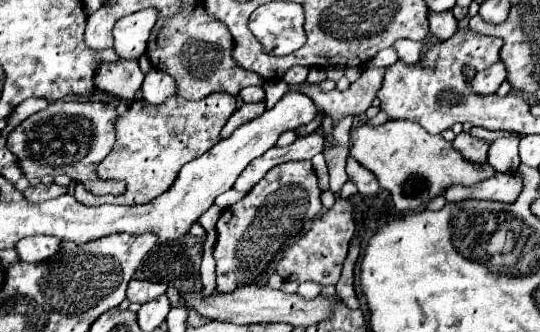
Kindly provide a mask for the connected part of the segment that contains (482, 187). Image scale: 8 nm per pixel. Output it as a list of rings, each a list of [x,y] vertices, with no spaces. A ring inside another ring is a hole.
[[[519,172],[511,174],[493,174],[487,180],[481,180],[473,186],[451,186],[445,192],[447,202],[459,200],[499,200],[499,202],[515,202],[523,190],[523,178]]]

